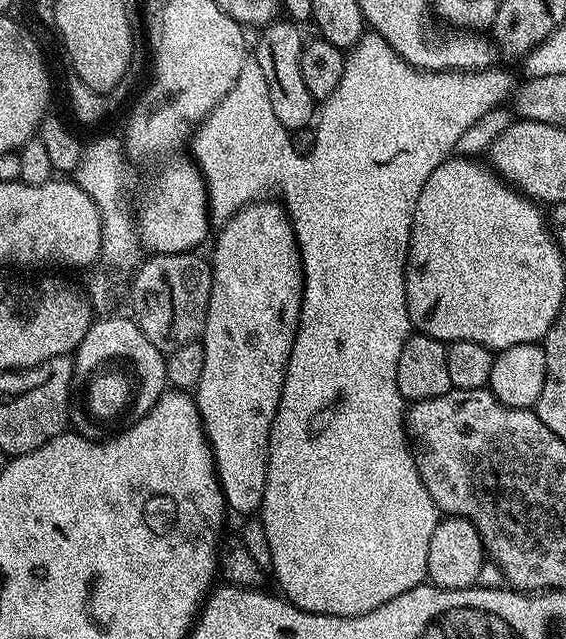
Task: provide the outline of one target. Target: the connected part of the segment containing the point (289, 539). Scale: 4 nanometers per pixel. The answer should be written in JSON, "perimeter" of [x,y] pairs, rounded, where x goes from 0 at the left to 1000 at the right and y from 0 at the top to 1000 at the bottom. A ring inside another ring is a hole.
{"perimeter":[[[648,49],[625,67],[622,77],[610,83],[610,110],[606,124],[599,124],[599,136],[585,142],[580,155],[565,160],[564,182],[557,189],[560,216],[546,239],[532,243],[518,228],[500,224],[496,194],[493,186],[486,186],[486,174],[479,174],[472,124],[465,124],[465,111],[454,108],[454,97],[447,92],[436,92],[429,99],[429,111],[422,111],[415,136],[408,136],[408,142],[394,149],[390,160],[348,197],[337,216],[337,246],[355,266],[362,299],[369,305],[371,347],[389,355],[406,346],[431,321],[463,311],[489,310],[504,329],[505,340],[511,341],[518,374],[525,379],[525,397],[532,401],[532,491],[511,562],[504,567],[504,598],[496,607],[493,637],[479,668],[472,762],[465,768],[458,812],[465,818],[465,831],[472,831],[472,850],[479,850],[479,897],[481,901],[482,897],[489,901],[488,920],[504,939],[512,941],[516,947],[527,947],[535,956],[594,966],[648,962],[663,956],[663,950],[677,950],[677,944],[691,944],[691,937],[726,925],[754,905],[754,850],[761,850],[761,831],[769,831],[772,823],[776,798],[769,793],[761,775],[753,773],[754,762],[747,762],[747,750],[737,745],[737,723],[719,695],[719,671],[712,664],[719,629],[701,604],[705,556],[712,551],[712,537],[719,537],[730,515],[719,487],[716,407],[723,397],[733,318],[740,318],[740,299],[747,299],[747,286],[754,286],[761,268],[769,268],[769,261],[802,244],[806,233],[800,232],[827,211],[829,200],[846,194],[869,171],[882,169],[892,156],[894,163],[908,146],[910,125],[906,127],[905,117],[892,108],[873,105],[846,108],[841,114],[753,114],[747,108],[721,102],[670,53]]]}

